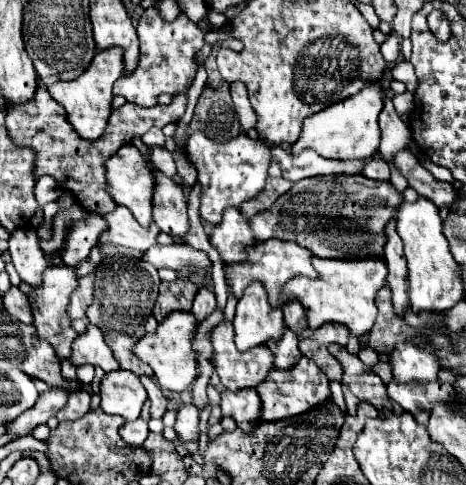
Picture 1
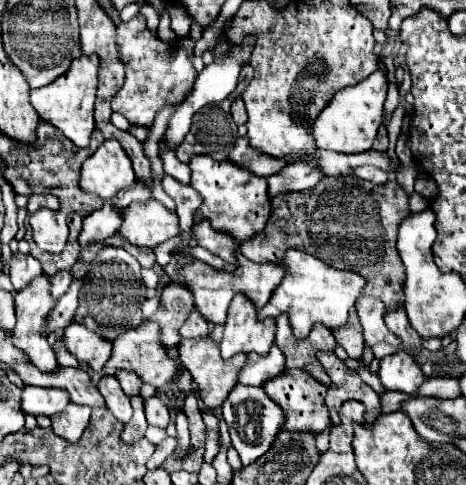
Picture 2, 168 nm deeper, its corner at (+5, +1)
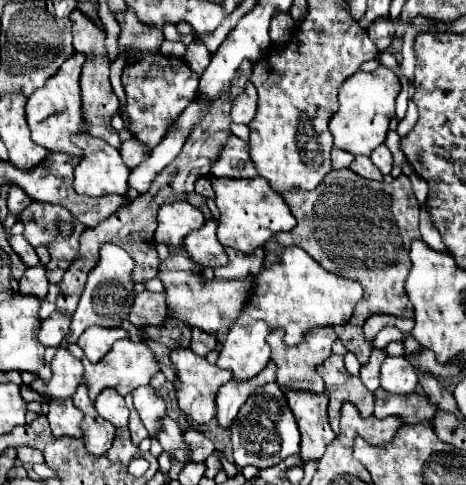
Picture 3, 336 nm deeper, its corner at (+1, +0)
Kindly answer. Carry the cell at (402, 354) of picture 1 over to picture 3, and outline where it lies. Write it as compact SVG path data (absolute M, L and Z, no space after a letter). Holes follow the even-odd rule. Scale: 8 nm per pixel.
M387 357L381 365L381 387L395 395L409 395L417 387L417 373L403 357Z

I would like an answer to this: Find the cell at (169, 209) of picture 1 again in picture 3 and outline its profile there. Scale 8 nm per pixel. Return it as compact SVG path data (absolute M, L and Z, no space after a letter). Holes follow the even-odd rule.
M77 9L69 15L71 19L71 31L73 31L73 49L77 53L85 55L85 63L83 63L83 71L81 71L81 115L85 119L85 129L89 135L105 139L109 145L119 147L121 141L117 137L117 131L111 129L109 121L111 121L111 113L117 113L119 101L117 95L111 89L109 83L109 59L107 59L107 51L105 51L105 31L95 25L91 19L87 19L83 13L79 13Z

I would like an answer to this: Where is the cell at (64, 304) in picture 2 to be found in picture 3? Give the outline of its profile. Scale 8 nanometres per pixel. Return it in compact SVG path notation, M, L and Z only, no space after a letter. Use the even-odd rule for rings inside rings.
M53 313L51 317L47 317L45 321L41 321L39 331L37 331L37 339L43 347L59 347L63 337L69 333L69 317L61 317L61 313Z

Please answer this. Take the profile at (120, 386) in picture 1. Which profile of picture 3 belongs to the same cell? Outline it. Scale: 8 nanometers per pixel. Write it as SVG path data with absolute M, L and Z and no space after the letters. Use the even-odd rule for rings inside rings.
M105 389L97 401L95 401L95 409L97 413L111 421L115 427L125 427L127 419L129 419L129 409L125 405L125 399L121 395L117 395L117 391L109 391Z

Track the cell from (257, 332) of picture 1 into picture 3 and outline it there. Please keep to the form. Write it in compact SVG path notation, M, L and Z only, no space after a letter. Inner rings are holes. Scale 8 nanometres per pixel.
M255 323L247 327L233 325L229 335L219 351L217 365L221 369L231 369L235 381L249 381L269 363L269 345L267 345L269 325Z

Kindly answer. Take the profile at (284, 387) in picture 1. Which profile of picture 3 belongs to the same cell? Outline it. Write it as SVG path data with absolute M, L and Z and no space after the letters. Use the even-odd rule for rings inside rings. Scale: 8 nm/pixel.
M301 391L285 393L289 395L289 407L301 431L301 463L321 459L325 447L335 439L335 433L327 421L327 395L307 395Z

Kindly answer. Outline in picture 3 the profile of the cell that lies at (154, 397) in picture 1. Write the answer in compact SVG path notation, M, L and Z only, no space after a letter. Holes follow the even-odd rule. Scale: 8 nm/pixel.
M165 417L165 427L161 429L161 435L157 435L157 441L161 443L163 451L179 461L179 463L189 463L191 461L191 455L189 455L189 447L185 445L183 441L183 433L179 429L179 425L171 419L171 417Z

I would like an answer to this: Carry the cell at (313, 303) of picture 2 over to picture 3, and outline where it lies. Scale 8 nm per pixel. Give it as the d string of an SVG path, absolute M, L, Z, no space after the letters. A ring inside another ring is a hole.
M287 247L281 259L269 267L263 267L261 273L253 279L253 289L249 303L237 317L239 325L249 325L253 321L265 321L269 329L285 331L285 345L297 345L303 339L303 333L313 327L335 327L349 321L357 301L363 297L363 289L357 281L347 281L325 271L311 255L301 247Z

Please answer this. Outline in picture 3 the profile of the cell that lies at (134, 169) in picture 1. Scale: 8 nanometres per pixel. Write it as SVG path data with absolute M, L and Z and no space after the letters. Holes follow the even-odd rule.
M75 135L73 143L83 149L81 163L75 167L75 181L73 189L77 193L89 195L89 197L101 197L109 193L125 195L127 193L127 177L129 177L129 167L121 161L121 155L115 147L111 147L103 139L93 139L91 135Z

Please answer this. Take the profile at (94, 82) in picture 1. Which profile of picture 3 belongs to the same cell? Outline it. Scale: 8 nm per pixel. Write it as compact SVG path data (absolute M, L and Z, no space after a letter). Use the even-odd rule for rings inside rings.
M73 53L59 71L41 87L37 89L29 99L25 107L27 125L31 131L33 143L45 147L51 153L67 153L67 155L81 155L81 149L71 143L71 135L85 133L83 119L81 119L81 89L79 89L79 77L81 77L81 63L85 61L85 55Z

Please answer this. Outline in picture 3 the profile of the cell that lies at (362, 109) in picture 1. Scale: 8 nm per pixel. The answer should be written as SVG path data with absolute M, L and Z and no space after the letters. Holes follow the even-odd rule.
M379 65L375 71L357 71L339 89L339 111L329 123L335 137L335 147L353 155L371 155L375 147L385 143L389 121L395 117L395 99L401 91L401 79L387 67Z

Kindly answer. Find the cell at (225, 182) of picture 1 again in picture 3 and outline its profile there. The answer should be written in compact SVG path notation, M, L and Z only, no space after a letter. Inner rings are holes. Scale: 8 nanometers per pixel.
M261 177L253 179L211 179L213 191L215 191L215 203L221 211L217 237L221 245L233 247L243 253L253 253L255 249L263 247L269 237L273 237L279 231L291 231L297 221L291 215L287 203L281 195L273 195L269 191L269 183Z

